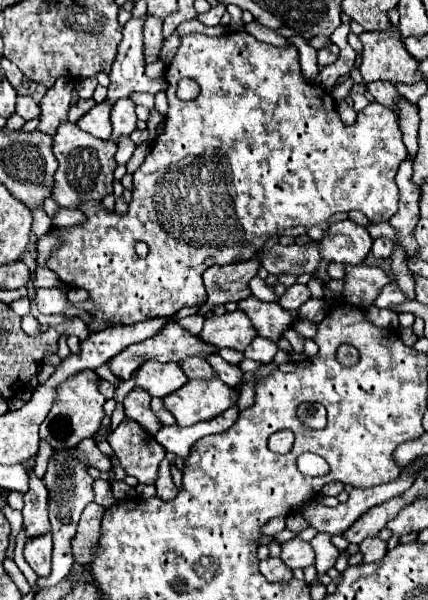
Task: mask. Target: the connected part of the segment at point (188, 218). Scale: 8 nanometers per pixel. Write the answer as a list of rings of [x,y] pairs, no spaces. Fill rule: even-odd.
[[[226,32],[224,36],[216,36],[216,38],[210,38],[204,34],[188,34],[188,36],[182,36],[180,42],[182,44],[164,74],[164,78],[168,82],[166,94],[168,94],[168,102],[170,102],[170,110],[168,110],[166,122],[164,122],[164,132],[152,142],[152,148],[146,156],[146,160],[134,172],[134,192],[132,192],[132,202],[130,202],[128,212],[124,216],[118,216],[116,212],[106,214],[102,204],[84,202],[80,206],[80,210],[86,214],[86,222],[80,226],[74,226],[74,228],[64,228],[62,236],[60,236],[60,240],[62,240],[60,248],[46,262],[46,268],[54,270],[64,284],[78,286],[78,288],[84,288],[90,292],[90,300],[96,302],[96,308],[90,310],[94,316],[94,324],[90,326],[90,332],[104,330],[110,322],[136,324],[136,322],[142,322],[148,318],[172,316],[174,312],[178,312],[180,308],[186,308],[186,306],[204,306],[206,304],[206,290],[204,290],[202,274],[210,266],[234,264],[234,262],[242,262],[244,258],[246,260],[254,258],[254,254],[264,246],[264,242],[268,238],[276,236],[284,228],[292,228],[292,226],[310,228],[310,226],[328,222],[328,218],[338,212],[352,212],[352,210],[364,212],[370,222],[382,222],[382,220],[390,220],[392,214],[396,214],[396,210],[398,210],[400,194],[398,194],[398,186],[394,182],[394,176],[396,176],[398,164],[406,158],[408,152],[402,142],[398,116],[392,110],[388,110],[386,106],[382,106],[378,102],[370,102],[362,112],[358,112],[358,118],[352,126],[344,126],[338,118],[338,112],[336,112],[336,106],[334,106],[334,100],[330,98],[330,94],[326,90],[322,90],[322,86],[308,84],[302,78],[300,64],[298,64],[298,50],[294,46],[276,48],[272,44],[256,40],[248,32]],[[182,78],[192,78],[200,86],[200,94],[194,100],[182,102],[176,96],[176,86],[178,86],[178,80],[182,80]],[[136,240],[144,240],[148,244],[150,252],[146,258],[136,256],[136,252],[134,252]]]

